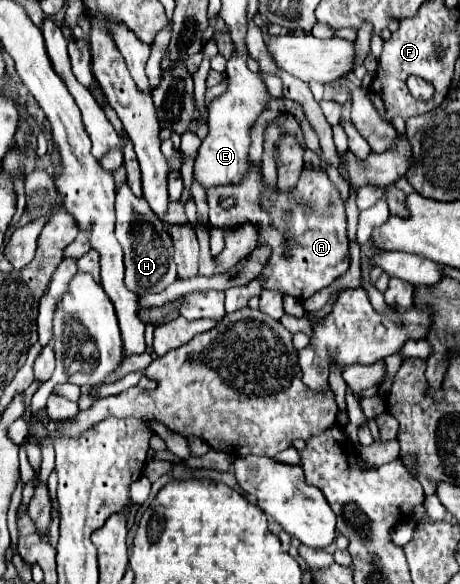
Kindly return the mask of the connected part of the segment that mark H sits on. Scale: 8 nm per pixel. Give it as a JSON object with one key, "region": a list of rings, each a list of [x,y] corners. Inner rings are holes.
{"region":[[[126,184],[120,186],[116,194],[116,238],[124,248],[124,264],[126,264],[126,284],[136,294],[156,294],[166,290],[178,276],[176,276],[176,262],[174,262],[174,244],[168,234],[164,222],[148,208],[144,198],[132,194]]]}

